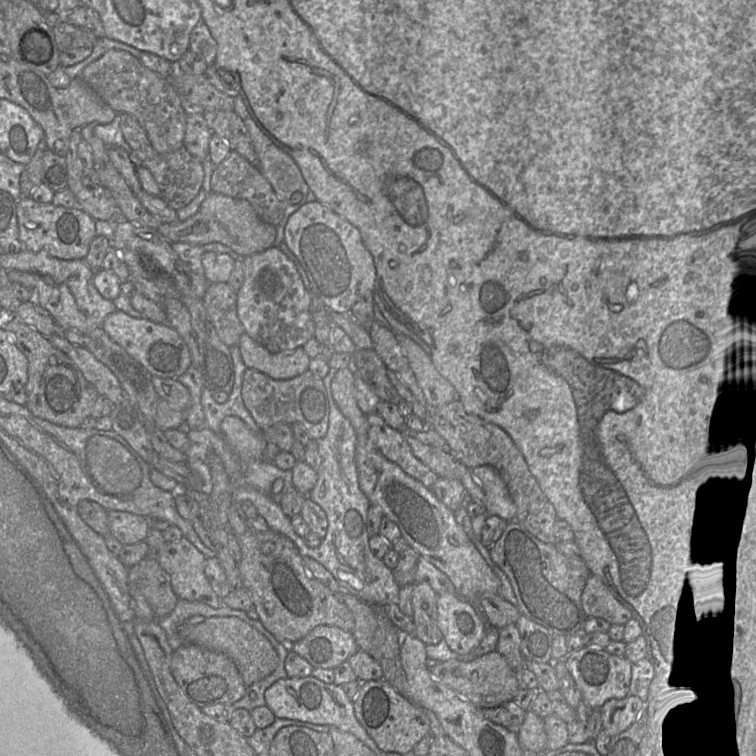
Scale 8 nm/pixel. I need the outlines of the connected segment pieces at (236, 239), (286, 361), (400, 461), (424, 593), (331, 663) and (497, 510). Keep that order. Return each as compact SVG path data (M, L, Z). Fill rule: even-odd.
M214 192L206 196L192 216L183 221L162 223L156 229L172 243L185 242L202 246L218 242L231 248L239 257L272 247L276 236L276 226L263 222L248 201Z
M243 333L238 347L244 364L277 380L301 375L309 368L310 358L303 347L273 353Z
M377 411L367 417L370 442L389 461L398 464L405 473L431 488L438 476L414 456L401 430L390 427Z
M415 582L411 593L414 636L426 645L438 644L443 635L437 626L438 594L427 582Z
M325 625L313 628L304 637L288 645L290 651L305 659L312 669L334 669L358 650L350 632Z
M479 466L470 470L483 489L486 512L507 521L517 519L517 507L499 472L490 466Z

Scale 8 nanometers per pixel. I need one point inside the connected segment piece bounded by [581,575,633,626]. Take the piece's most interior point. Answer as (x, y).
(598, 601)

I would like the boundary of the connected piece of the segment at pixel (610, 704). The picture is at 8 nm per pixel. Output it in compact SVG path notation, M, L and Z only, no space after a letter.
M631 694L623 699L608 700L600 708L603 730L611 737L625 731L636 721L645 704Z

